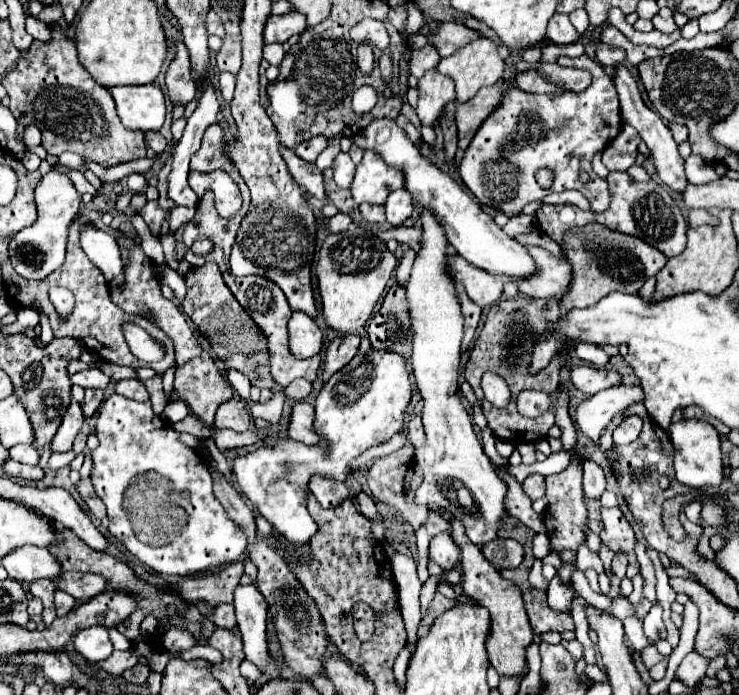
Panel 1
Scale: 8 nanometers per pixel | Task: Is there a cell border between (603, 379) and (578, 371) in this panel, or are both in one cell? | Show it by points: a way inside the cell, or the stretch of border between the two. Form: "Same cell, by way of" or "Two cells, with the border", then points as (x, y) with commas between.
Same cell, by way of (591, 375)

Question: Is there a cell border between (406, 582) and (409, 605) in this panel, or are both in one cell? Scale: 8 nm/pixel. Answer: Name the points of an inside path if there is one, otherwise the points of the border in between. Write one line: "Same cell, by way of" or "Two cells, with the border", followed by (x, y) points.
Same cell, by way of (408, 594)

